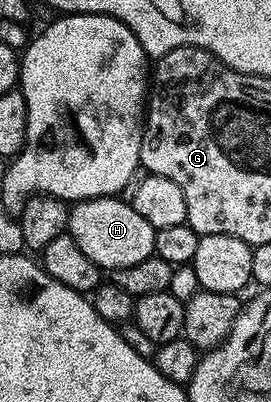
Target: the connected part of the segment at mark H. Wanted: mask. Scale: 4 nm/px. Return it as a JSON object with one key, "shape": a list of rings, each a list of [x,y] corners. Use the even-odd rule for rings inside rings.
{"shape":[[[120,197],[81,199],[68,212],[67,234],[78,241],[78,249],[82,249],[94,265],[108,273],[138,265],[138,261],[146,261],[154,255],[156,228],[132,208],[131,202],[122,200]]]}

